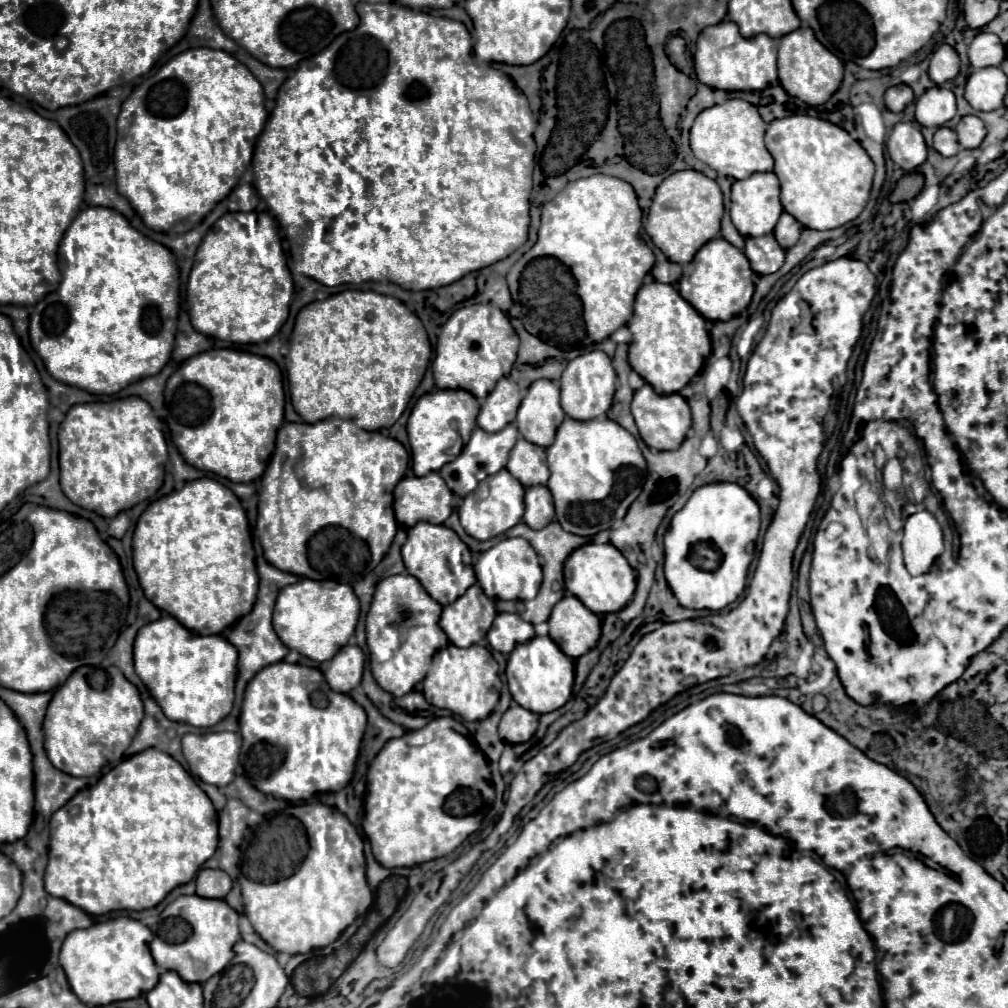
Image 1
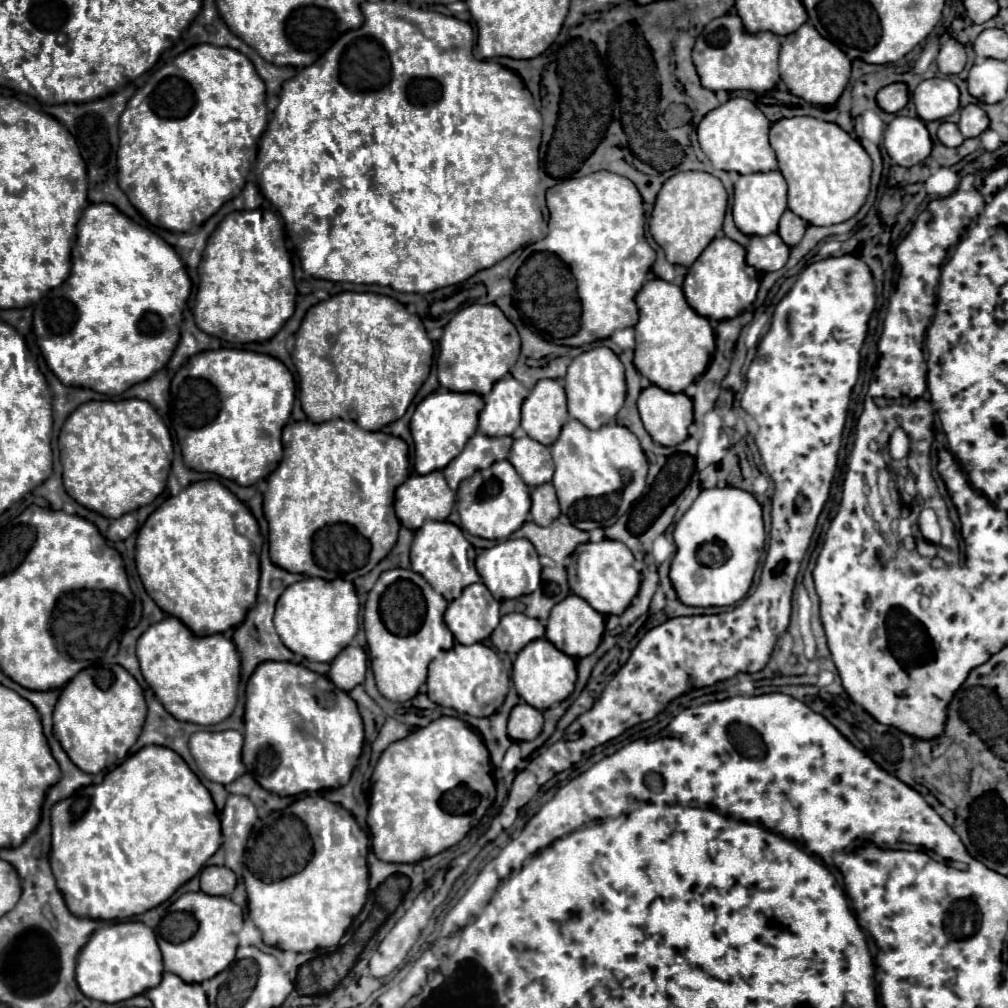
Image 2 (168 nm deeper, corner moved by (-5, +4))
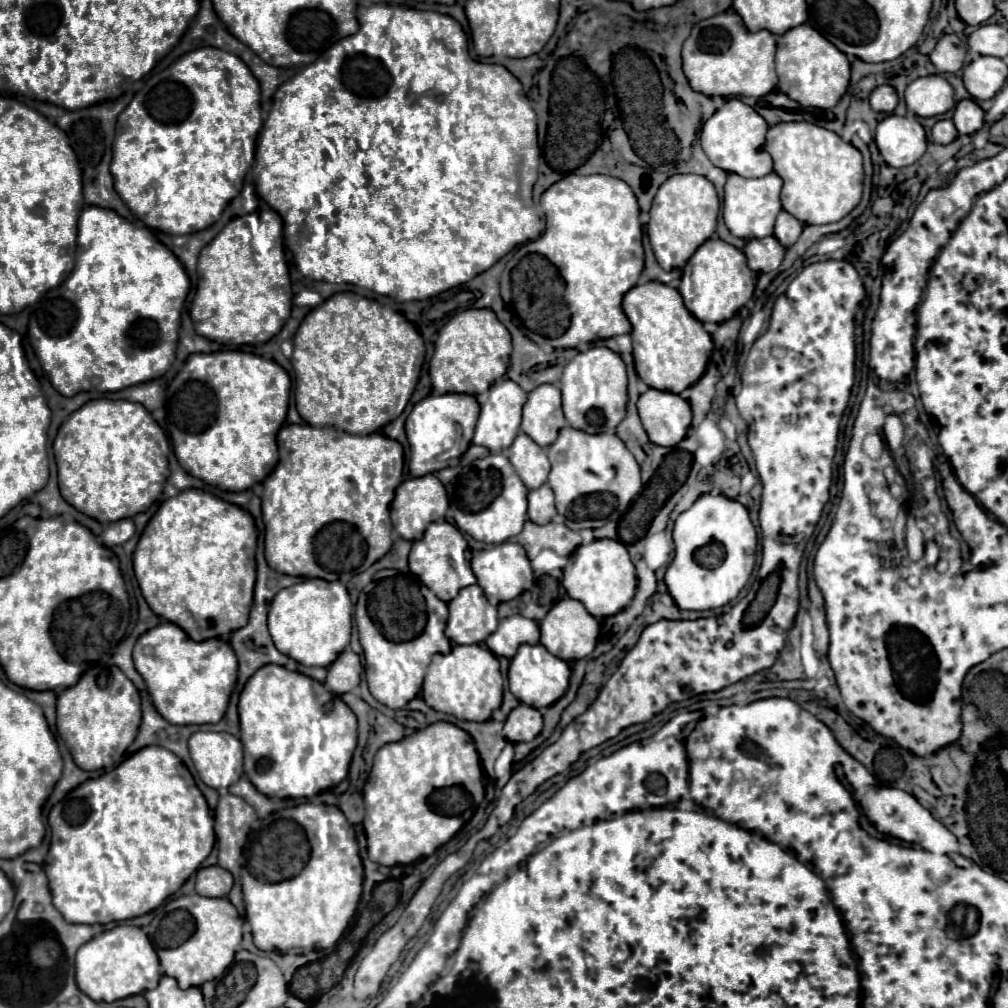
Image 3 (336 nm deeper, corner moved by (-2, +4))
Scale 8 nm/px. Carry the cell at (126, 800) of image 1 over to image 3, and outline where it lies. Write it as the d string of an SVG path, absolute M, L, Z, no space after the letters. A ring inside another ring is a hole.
M146 746L146 748L138 750L136 754L132 754L130 758L126 758L112 772L106 772L100 778L96 778L96 780L86 780L84 784L74 788L62 802L58 802L50 810L48 824L50 824L50 830L52 830L52 844L50 844L50 852L46 856L46 862L44 862L44 872L46 872L48 882L50 882L52 904L58 908L58 912L70 924L108 924L108 922L128 920L128 918L136 918L136 916L152 912L168 896L178 892L180 886L188 880L188 876L198 870L198 866L212 852L214 840L216 840L214 838L214 818L210 814L210 808L208 808L202 792L194 784L192 774L188 772L188 768L182 764L182 760L174 752L170 752L170 750L166 750L162 746Z

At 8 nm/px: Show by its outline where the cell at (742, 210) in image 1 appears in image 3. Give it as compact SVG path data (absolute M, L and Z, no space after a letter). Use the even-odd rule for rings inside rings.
M774 172L762 176L762 178L742 178L738 174L728 174L728 182L724 186L724 224L726 228L744 240L750 238L764 238L774 232L774 220L778 212L782 210L780 204L780 190L782 190L782 178Z

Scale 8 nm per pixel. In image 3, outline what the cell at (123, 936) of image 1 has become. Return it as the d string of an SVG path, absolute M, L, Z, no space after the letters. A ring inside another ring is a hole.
M116 926L86 942L76 954L76 984L96 1002L114 1002L158 986L162 978L158 956L138 926Z

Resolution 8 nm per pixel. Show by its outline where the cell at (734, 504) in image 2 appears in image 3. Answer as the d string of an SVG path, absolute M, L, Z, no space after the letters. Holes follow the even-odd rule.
M722 494L700 496L674 522L674 560L666 570L666 586L684 610L712 610L734 600L746 586L756 562L756 530L748 510ZM706 548L710 556L706 556ZM696 586L696 588L694 588Z

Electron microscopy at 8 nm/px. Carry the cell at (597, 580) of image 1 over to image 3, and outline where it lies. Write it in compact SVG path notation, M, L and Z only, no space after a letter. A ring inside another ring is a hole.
M594 540L588 546L578 546L576 554L568 558L562 580L570 598L582 602L594 618L614 616L634 598L637 588L636 570L630 562L627 546L616 540Z

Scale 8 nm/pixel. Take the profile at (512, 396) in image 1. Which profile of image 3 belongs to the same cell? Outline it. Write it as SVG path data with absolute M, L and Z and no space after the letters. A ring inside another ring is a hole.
M500 378L498 382L494 382L486 403L480 406L478 424L476 424L472 444L484 446L490 452L500 452L500 450L508 448L514 442L516 434L520 432L524 402L526 402L526 392L516 382L512 382L510 378Z

